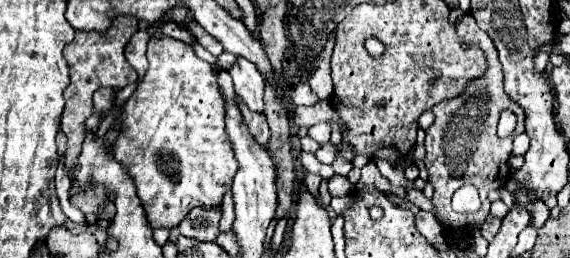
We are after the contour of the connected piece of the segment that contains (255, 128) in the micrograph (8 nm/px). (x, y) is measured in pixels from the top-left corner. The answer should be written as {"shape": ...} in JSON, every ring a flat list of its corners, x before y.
{"shape":[[236,95,236,100,240,104,240,114,244,118,244,122,248,124,248,132,252,134,252,138,264,148,268,150,268,140,270,140,270,130,268,130,268,122,266,122,266,116,264,114,252,114,246,104,243,104,242,99]]}

